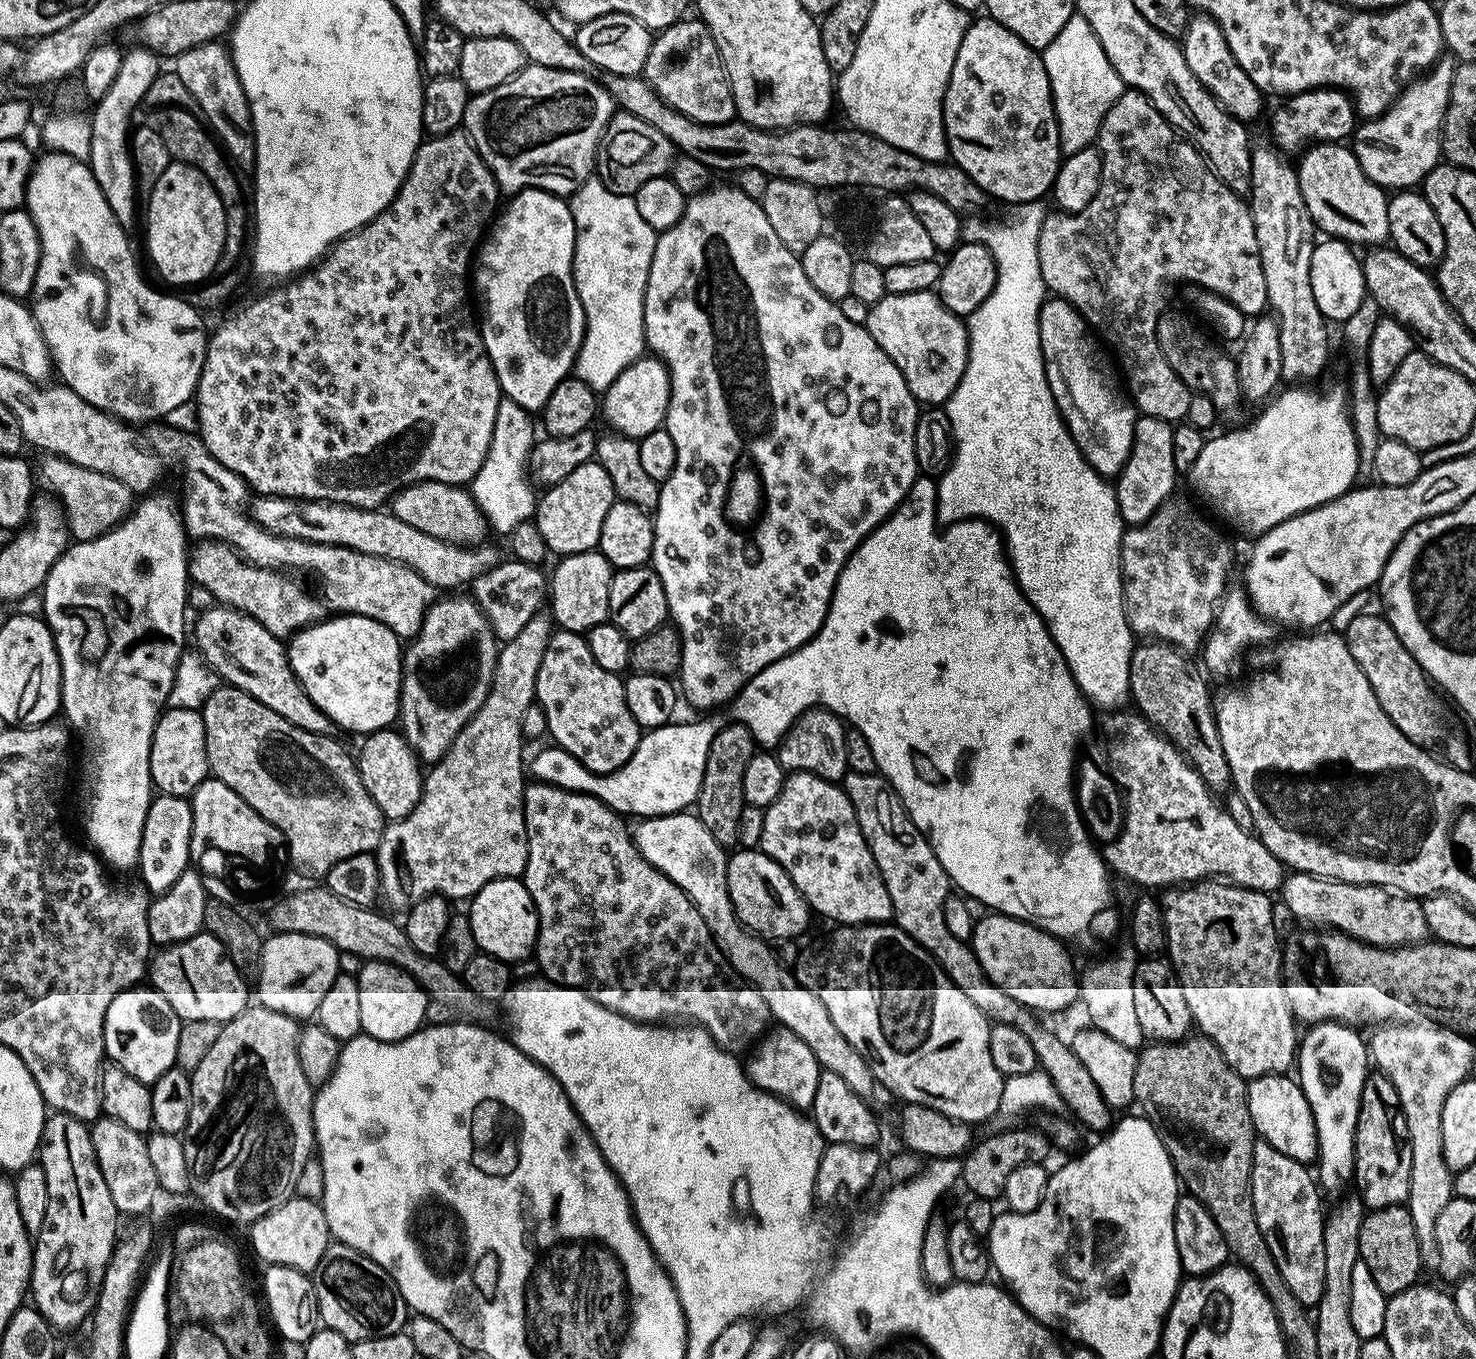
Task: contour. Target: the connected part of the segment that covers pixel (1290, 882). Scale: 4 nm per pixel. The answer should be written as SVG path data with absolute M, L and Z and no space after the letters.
M1293 871L1284 881L1283 896L1289 914L1301 920L1304 926L1345 932L1363 944L1398 948L1429 939L1421 901L1378 884L1348 884L1345 880L1325 880L1323 876Z

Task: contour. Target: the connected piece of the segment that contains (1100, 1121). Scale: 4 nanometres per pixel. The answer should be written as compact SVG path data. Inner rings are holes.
M848 771L844 775L842 787L854 806L858 826L870 846L870 854L874 854L874 862L882 874L882 882L886 882L886 890L892 903L892 920L896 927L910 934L914 942L922 945L940 963L950 982L954 982L954 986L958 986L958 990L962 990L962 994L966 994L966 998L970 998L970 1002L974 1002L974 1006L978 1006L978 1010L982 1010L989 1021L1014 1026L1022 1030L1026 1038L1030 1038L1034 1054L1038 1054L1039 1067L1053 1080L1058 1094L1064 1100L1064 1108L1073 1112L1071 1115L1077 1125L1085 1129L1088 1127L1095 1134L1109 1131L1114 1123L1114 1109L1105 1102L1097 1082L1094 1082L1086 1066L1079 1060L1071 1043L1067 1039L1059 1040L1050 1029L1043 1028L1036 1021L1039 1019L1031 1008L1010 998L1006 990L990 982L971 943L954 938L954 934L946 930L944 903L950 895L948 875L942 862L938 862L938 854L934 854L928 839L921 834L918 826L914 826L906 806L893 790L892 783L879 774L863 776Z

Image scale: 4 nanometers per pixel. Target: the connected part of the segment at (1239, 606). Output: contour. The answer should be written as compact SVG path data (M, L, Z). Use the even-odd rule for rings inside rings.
M1229 587L1223 600L1220 601L1220 607L1216 609L1216 623L1202 645L1202 657L1204 656L1205 664L1203 667L1209 673L1212 671L1214 675L1221 676L1224 680L1232 680L1244 668L1244 655L1261 646L1271 645L1277 639L1276 631L1278 631L1277 625L1271 620L1264 619L1253 608L1247 591L1243 587Z

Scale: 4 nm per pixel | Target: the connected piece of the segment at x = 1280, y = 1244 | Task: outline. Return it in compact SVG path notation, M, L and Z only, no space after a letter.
M1257 1139L1252 1151L1252 1201L1254 1214L1258 1218L1258 1230L1262 1230L1262 1238L1266 1238L1266 1246L1270 1246L1270 1254L1274 1254L1274 1262L1278 1262L1278 1270L1282 1270L1282 1278L1286 1278L1286 1286L1290 1286L1294 1298L1306 1306L1315 1306L1322 1298L1322 1286L1326 1286L1326 1212L1320 1209L1322 1192L1317 1177L1313 1173L1311 1176L1308 1171L1305 1165L1282 1154L1282 1150L1274 1150L1274 1146L1265 1140Z

